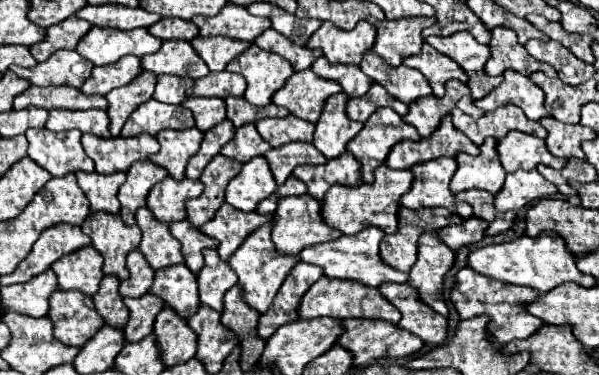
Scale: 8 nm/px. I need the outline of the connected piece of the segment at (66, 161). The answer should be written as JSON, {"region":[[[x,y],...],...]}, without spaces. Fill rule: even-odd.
{"region":[[[29,128],[25,132],[29,140],[27,156],[45,168],[51,176],[67,176],[71,172],[83,170],[93,172],[93,160],[85,154],[81,146],[81,132],[49,132],[47,128]]]}

